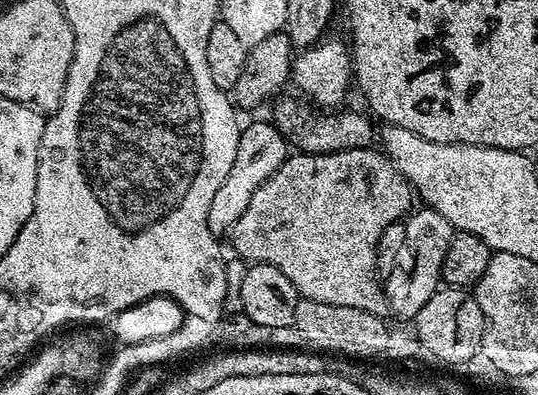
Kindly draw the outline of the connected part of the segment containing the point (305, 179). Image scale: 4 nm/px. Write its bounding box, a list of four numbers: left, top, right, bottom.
[231,148,415,318]

